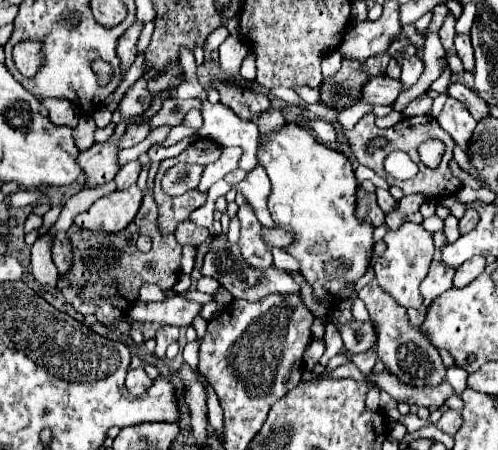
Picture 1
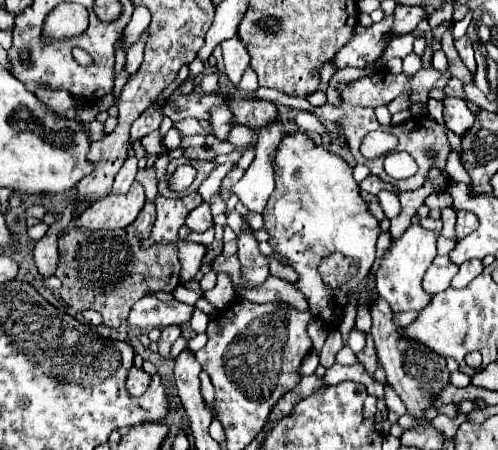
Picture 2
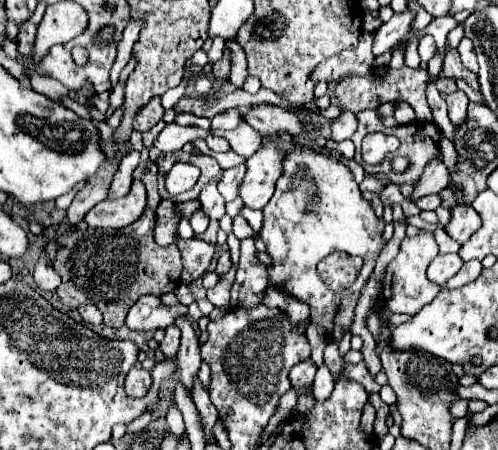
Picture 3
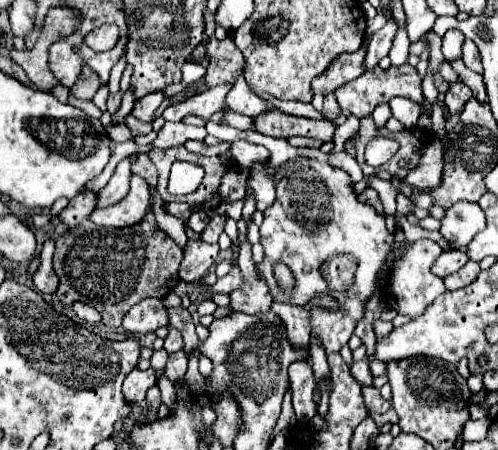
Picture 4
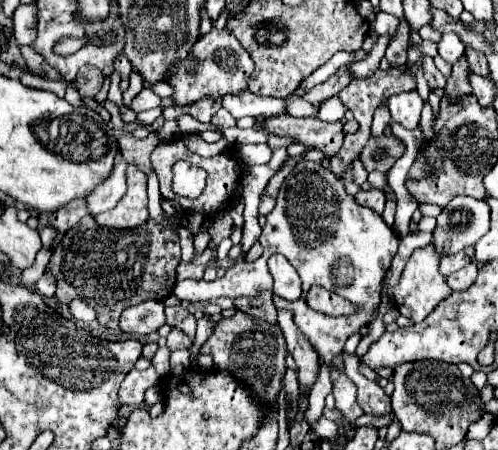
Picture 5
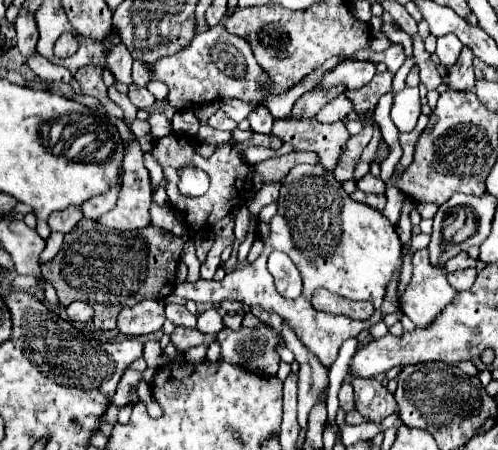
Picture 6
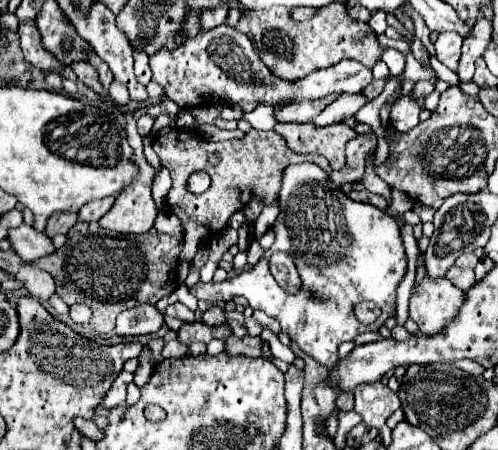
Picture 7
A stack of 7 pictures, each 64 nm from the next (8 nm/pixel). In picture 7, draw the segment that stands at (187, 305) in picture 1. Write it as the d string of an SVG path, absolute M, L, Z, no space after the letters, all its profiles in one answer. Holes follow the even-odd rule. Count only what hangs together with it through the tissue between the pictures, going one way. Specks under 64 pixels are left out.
M138 304L132 310L124 310L116 320L118 336L140 336L154 334L164 326L164 316L154 304Z

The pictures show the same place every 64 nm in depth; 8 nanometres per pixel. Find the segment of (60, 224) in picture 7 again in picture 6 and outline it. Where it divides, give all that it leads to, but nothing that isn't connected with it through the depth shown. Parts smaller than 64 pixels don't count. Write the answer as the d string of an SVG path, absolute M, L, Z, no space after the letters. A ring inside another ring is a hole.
M64 208L60 212L54 212L48 218L48 226L52 232L70 232L82 218L82 208Z

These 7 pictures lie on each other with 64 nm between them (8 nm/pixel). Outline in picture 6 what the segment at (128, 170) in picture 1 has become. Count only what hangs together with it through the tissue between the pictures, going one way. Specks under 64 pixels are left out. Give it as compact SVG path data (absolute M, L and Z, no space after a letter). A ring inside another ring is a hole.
M116 184L116 188L110 188L108 192L104 192L104 194L100 194L100 196L94 196L92 200L86 200L86 202L82 204L84 216L98 220L100 214L106 214L108 210L112 210L112 208L116 206L116 198L118 198L120 188L122 188L122 184Z

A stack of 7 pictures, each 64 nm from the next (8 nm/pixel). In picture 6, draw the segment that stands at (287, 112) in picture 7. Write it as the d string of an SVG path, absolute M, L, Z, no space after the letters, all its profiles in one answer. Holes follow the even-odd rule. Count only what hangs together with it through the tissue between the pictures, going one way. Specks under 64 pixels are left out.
M328 88L328 92L324 90L310 90L308 94L304 94L292 110L294 118L312 118L320 112L320 108L324 104L328 104L332 98L336 98L338 94L342 94L346 88Z

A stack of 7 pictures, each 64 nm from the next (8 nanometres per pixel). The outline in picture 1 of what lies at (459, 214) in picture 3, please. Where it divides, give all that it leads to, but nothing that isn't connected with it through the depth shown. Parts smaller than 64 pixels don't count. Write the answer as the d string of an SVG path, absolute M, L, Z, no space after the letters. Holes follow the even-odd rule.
M468 210L468 212L464 214L464 218L460 220L460 234L468 234L472 228L476 228L478 220L480 220L478 212L476 212L476 210Z

